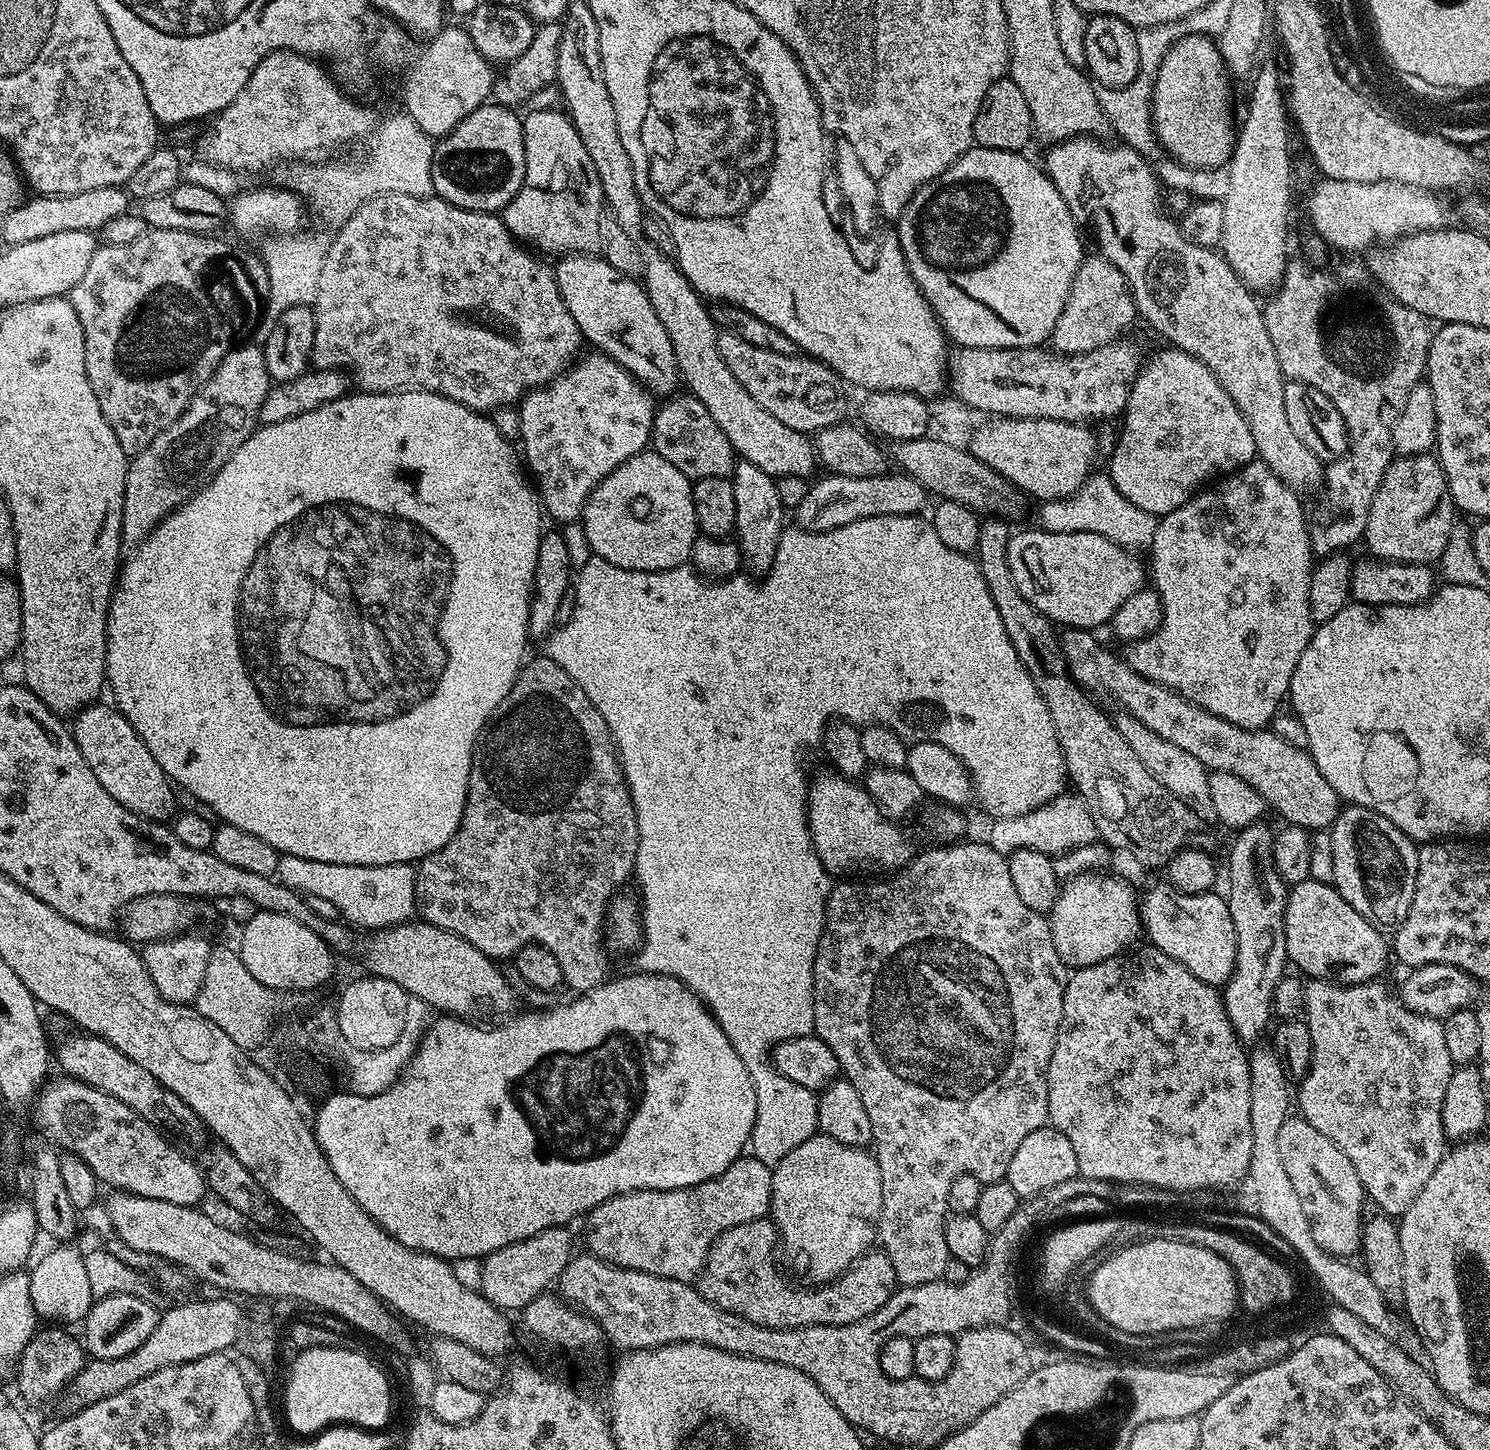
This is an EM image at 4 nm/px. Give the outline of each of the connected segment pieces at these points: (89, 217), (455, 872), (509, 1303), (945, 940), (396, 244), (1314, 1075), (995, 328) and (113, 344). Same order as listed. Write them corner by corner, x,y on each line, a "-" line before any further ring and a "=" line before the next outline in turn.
123,187
86,190
83,194
69,196
36,194
3,217
4,236
8,239
7,243
13,245
30,242
34,238
46,238
46,234
58,234
62,230
82,230
96,234
99,228
106,227
111,220
118,219
127,210
128,200
129,193
=
540,654
537,660
529,659
521,667
514,686
510,686
510,694
498,702
498,706
490,714
484,728
476,739
476,749
472,752
472,769
468,779
466,806
462,814
462,822
450,842
436,852
431,852
419,861
416,868
416,912
419,919
442,930
452,931
464,938
472,946
476,946
482,954
496,962
515,957
518,950
527,944
540,944
554,958
558,958
558,966
562,966
564,984
573,988
573,993
583,994
594,990
599,984
609,979
606,936
602,929
606,924
608,905
614,894
621,891
624,882
636,871
636,855
638,854
638,822
634,814
634,804
630,798
628,783
620,770
620,758
616,755
616,745
612,743
612,735
606,726
606,718
598,714
594,702
586,698
582,686
558,666
547,654
=
567,1227
547,1228
525,1240
502,1246
482,1260
482,1286
480,1295
501,1310
525,1308
534,1298
549,1291
559,1281
562,1270
572,1261
572,1236
=
952,842
952,843
949,843
949,844
948,844
948,845
947,845
947,846
944,846
944,847
948,847
948,848
932,848
932,849
930,849
930,850
929,850
929,852
920,852
920,851
917,851
917,852
916,852
916,853
915,853
915,855
913,855
913,857
912,857
912,859
911,859
911,860
909,860
909,861
908,861
908,863
907,863
907,864
905,864
905,865
904,865
904,867
903,867
903,868
901,868
901,869
899,869
899,870
896,870
896,871
893,871
893,872
892,872
892,873
891,873
891,875
889,875
889,876
892,876
892,877
890,877
890,878
889,878
889,880
868,880
868,881
866,881
866,882
865,882
865,884
844,884
844,883
848,883
848,882
840,882
840,883
837,883
837,884
836,884
836,885
835,885
835,887
833,887
833,889
832,889
832,891
831,891
831,892
829,892
829,893
828,893
828,903
827,903
827,904
825,904
825,906
824,906
824,929
823,929
823,930
822,930
822,938
821,938
821,939
820,939
820,941
819,941
819,942
818,942
818,950
817,950
817,951
816,951
816,957
815,957
815,958
814,958
814,970
813,970
813,971
812,971
812,1005
813,1005
813,1006
814,1006
814,1032
815,1032
815,1035
817,1035
817,1036
819,1036
819,1037
820,1037
820,1040
821,1040
821,1041
822,1041
822,1042
826,1042
826,1046
830,1046
830,1050
834,1050
834,1058
838,1058
838,1062
839,1062
839,1063
840,1063
840,1071
841,1071
841,1073
842,1073
842,1076
843,1076
843,1079
845,1079
845,1080
848,1080
848,1081
849,1081
849,1082
850,1082
850,1083
852,1083
852,1085
853,1085
853,1086
854,1086
854,1090
858,1090
858,1098
862,1098
862,1106
866,1106
866,1115
868,1115
868,1116
869,1116
869,1118
870,1118
870,1130
871,1130
871,1131
872,1131
872,1144
873,1144
873,1145
874,1145
874,1155
875,1155
875,1158
876,1158
876,1161
877,1161
877,1162
878,1162
878,1170
879,1170
879,1171
880,1171
880,1173
881,1173
881,1174
882,1174
882,1210
881,1210
881,1211
880,1211
880,1223
879,1223
879,1225
878,1225
878,1244
879,1244
879,1247
880,1247
880,1248
881,1248
881,1249
882,1249
882,1251
884,1251
884,1253
885,1253
885,1254
886,1254
886,1255
887,1255
887,1256
888,1256
888,1257
889,1257
889,1258
890,1258
890,1260
891,1260
891,1262
892,1262
892,1265
893,1265
893,1266
894,1266
894,1270
895,1270
895,1276
896,1276
896,1281
897,1281
897,1283
900,1283
900,1284
901,1284
901,1285
902,1285
902,1286
903,1286
903,1287
905,1287
905,1286
912,1286
912,1285
922,1285
922,1284
926,1284
926,1283
930,1283
930,1282
932,1282
932,1281
936,1281
936,1280
939,1280
939,1279
941,1279
941,1278
942,1278
942,1277
943,1277
943,1274
944,1274
944,1271
945,1271
945,1270
946,1270
946,1266
947,1266
947,1265
948,1265
948,1261
949,1261
949,1259
950,1259
950,1257
949,1257
949,1254
948,1254
948,1247
947,1247
947,1246
946,1246
946,1234
945,1234
945,1233
944,1233
944,1226
945,1226
945,1224
947,1224
947,1223
948,1223
948,1221
949,1221
949,1219
950,1219
950,1211
949,1211
949,1209
948,1209
948,1204
947,1204
947,1194
948,1194
948,1193
949,1193
949,1191
950,1191
950,1186
952,1186
952,1185
953,1185
953,1183
954,1183
954,1180
955,1180
955,1179
956,1179
956,1178
958,1178
958,1177
959,1177
959,1176
960,1176
960,1175
972,1175
972,1176
973,1176
973,1177
974,1177
974,1178
976,1178
976,1179
978,1179
978,1180
980,1180
980,1182
981,1182
981,1184
983,1184
983,1185
986,1185
986,1184
998,1184
998,1183
1001,1183
1001,1181
1003,1181
1003,1180
1004,1180
1004,1179
1005,1179
1005,1177
1007,1177
1007,1175
1008,1175
1008,1171
1009,1171
1009,1170
1010,1170
1010,1158
1014,1158
1014,1150
1018,1150
1018,1146
1022,1146
1022,1142
1023,1142
1023,1141
1024,1141
1024,1139
1026,1139
1026,1134
1030,1134
1030,1133
1031,1133
1031,1132
1033,1132
1033,1131
1034,1131
1034,1130
1038,1130
1038,1129
1039,1129
1039,1128
1043,1128
1043,1127
1045,1127
1045,1125
1047,1125
1047,1124
1048,1124
1048,1123
1049,1123
1049,1118
1048,1118
1048,1067
1049,1067
1049,1066
1050,1066
1050,1058
1051,1058
1051,1057
1052,1057
1052,1055
1053,1055
1053,1054
1054,1054
1054,1042
1055,1042
1055,1041
1056,1041
1056,1035
1057,1035
1057,1034
1058,1034
1058,1026
1059,1026
1059,1025
1060,1025
1060,1023
1061,1023
1061,1022
1062,1022
1062,1010
1063,1010
1063,1009
1064,1009
1064,995
1065,995
1065,994
1066,994
1066,986
1067,986
1067,985
1068,985
1068,977
1069,977
1069,975
1070,975
1070,972
1069,972
1069,969
1068,969
1068,968
1067,968
1067,967
1066,967
1066,965
1065,965
1065,962
1064,962
1064,959
1063,959
1063,958
1062,958
1062,957
1060,957
1060,955
1059,955
1059,954
1058,954
1058,950
1057,950
1057,949
1056,949
1056,947
1055,947
1055,946
1054,946
1054,938
1053,938
1053,937
1052,937
1052,925
1051,925
1051,923
1049,923
1049,921
1048,921
1048,920
1047,920
1047,919
1046,919
1046,916
1045,916
1045,913
1042,913
1042,912
1035,912
1035,911
1034,911
1034,910
1030,910
1030,906
1026,906
1026,902
1022,902
1022,897
1021,897
1021,896
1020,896
1020,895
1018,895
1018,890
1014,890
1014,881
1013,881
1013,880
1011,880
1011,878
1010,878
1010,866
1009,866
1009,865
1008,865
1008,861
1007,861
1007,859
1006,859
1006,856
1005,856
1005,853
1003,853
1003,852
999,852
999,851
998,851
998,850
994,850
994,849
993,849
993,848
992,848
992,845
991,845
991,844
989,844
989,843
987,843
987,842
981,842
981,844
960,844
960,843
964,843
964,842
=
383,192
374,198
370,198
366,202
362,202
362,206
358,206
358,210
354,210
354,214
350,214
350,218
344,224
339,225
335,229
336,237
333,235
328,242
328,248
324,251
324,261
322,262
322,275
318,277
318,294
316,295
316,303
314,311
316,314
316,329
314,330
314,346
312,347
312,358
310,361
313,369
318,368
338,368
348,373
349,377
354,381
355,387
360,392
395,392
397,390
423,390
425,392
436,392
439,396
445,396
451,400
456,400
459,404
464,404
472,411
481,414
491,413
493,408
507,408
515,405
517,401
525,395
526,390
539,388
549,384
561,370
569,367
577,359
578,353
581,351
582,337
578,330
578,322
574,322
574,318
570,314
570,310
566,306
566,302
562,298
562,294
558,290
558,282
556,281
555,271
551,267
548,268
540,260
535,260
531,256
533,253
527,247
521,246
508,232
507,226
504,225
503,219
499,215
491,212
471,212
465,208
454,206
450,202
440,199
439,196
433,194
430,196
411,196
410,194
394,194
393,192
=
1315,978
1309,979
1304,985
1304,1015
1303,1019
1310,1030
1310,1042
1312,1043
1312,1061
1310,1062
1310,1070
1304,1075
1303,1080
1299,1081
1298,1088
1300,1088
1300,1112
1299,1115
1306,1122
1310,1122
1310,1126
1314,1126
1314,1130
1318,1130
1318,1134
1326,1134
1326,1138
1330,1138
1330,1142
1334,1142
1338,1146
1338,1150
1342,1150
1342,1154
1346,1154
1346,1158
1350,1158
1350,1166
1354,1166
1354,1170
1358,1170
1358,1178
1364,1187
1365,1197
1369,1201
1372,1200
1377,1204
1379,1211
1387,1216
1399,1218
1403,1216
1404,1211
1414,1202
1414,1198
1418,1198
1418,1194
1422,1194
1422,1186
1426,1186
1426,1182
1430,1182
1430,1178
1434,1174
1434,1170
1440,1164
1446,1151
1446,1137
1444,1135
1444,1127
1442,1126
1442,1102
1446,1098
1446,1086
1450,1082
1454,1065
1450,1058
1450,1050
1446,1050
1446,1038
1444,1037
1444,1025
1439,1020
1423,1016
1417,1012
1411,1012
1403,1002
1401,1002
1399,995
1395,991
1392,992
1386,985
1381,982
1369,982
1366,984
1333,984
1330,980
1317,980
=
979,146
969,148
938,178
922,185
912,195
911,202
906,205
903,214
898,218
897,224
900,225
895,225
894,231
900,240
904,261
914,282
935,312
940,327
944,329
945,337
951,343
953,340
953,345
961,348
1035,348
1043,345
1051,337
1054,326
1068,301
1080,264
1086,259
1086,251
1084,252
1083,246
1080,245
1081,229
1077,228
1076,219
1070,214
1062,194
1058,194
1054,182
1043,167
1039,163
1031,164
1026,157
1027,155
1019,152
990,150
=
154,228
144,230
137,240
128,240
125,244
101,243
96,249
94,258
90,258
90,266
86,266
86,274
68,291
66,299
74,306
74,314
78,314
78,322
82,322
84,349
86,350
86,374
90,378
90,386
94,390
94,398
98,398
98,406
102,406
102,414
106,422
114,430
114,438
118,438
118,446
127,456
134,457
156,435
166,430
188,408
188,404
196,397
197,392
204,387
206,381
218,370
222,358
237,342
249,339
251,332
257,331
262,319
262,296
256,293
256,288
263,289
266,284
266,273
259,255
251,256
244,248
235,248
228,240
219,240
216,234
201,234
198,232
183,232
182,230
162,230

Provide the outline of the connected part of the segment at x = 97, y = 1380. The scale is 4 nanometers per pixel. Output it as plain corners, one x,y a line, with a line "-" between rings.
235,1299
204,1300
201,1304
176,1304
159,1313
154,1334
138,1346
128,1356
117,1360
89,1359
84,1367
76,1373
71,1385
69,1409
79,1410
98,1402
102,1398
110,1398
110,1394
118,1394
126,1390
126,1386
134,1386
142,1378
162,1370
166,1366
178,1366
182,1362
194,1362
198,1358
206,1358
215,1352
227,1353
232,1343
239,1341
242,1329
246,1324
246,1316
240,1313

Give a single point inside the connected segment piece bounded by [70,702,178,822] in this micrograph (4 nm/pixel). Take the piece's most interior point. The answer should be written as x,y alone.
113,749

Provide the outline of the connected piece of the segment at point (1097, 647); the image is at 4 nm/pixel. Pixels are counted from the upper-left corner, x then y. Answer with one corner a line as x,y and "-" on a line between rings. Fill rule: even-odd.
1079,628
1067,629
1062,636
1064,657
1068,663
1068,675
1085,692
1095,694
1097,697
1104,696
1109,692
1124,707
1121,709
1127,715
1142,722
1142,726
1146,726
1146,730
1154,730
1154,734
1158,734
1158,738
1166,738
1166,742
1174,742
1174,746
1186,750
1186,754
1194,754
1194,758
1198,758
1198,762
1202,762
1205,768
1212,772
1238,774
1238,778
1242,778
1242,782
1250,782
1250,786
1254,786
1254,790
1258,790
1258,794
1264,796
1265,805
1271,811
1273,808
1284,819
1285,825
1293,824
1309,830
1331,829
1332,823
1342,811
1342,801
1340,795
1334,790
1334,786
1330,786
1330,782
1326,782
1326,778
1322,778
1318,766
1312,760
1311,752
1294,747
1271,730
1239,728
1234,726
1234,722
1226,722
1226,718
1218,718
1218,714
1210,714
1192,700
1187,700
1174,690
1138,674
1127,659
1120,657
1119,660
1110,649
1103,648
1092,636
1095,635
1091,631

